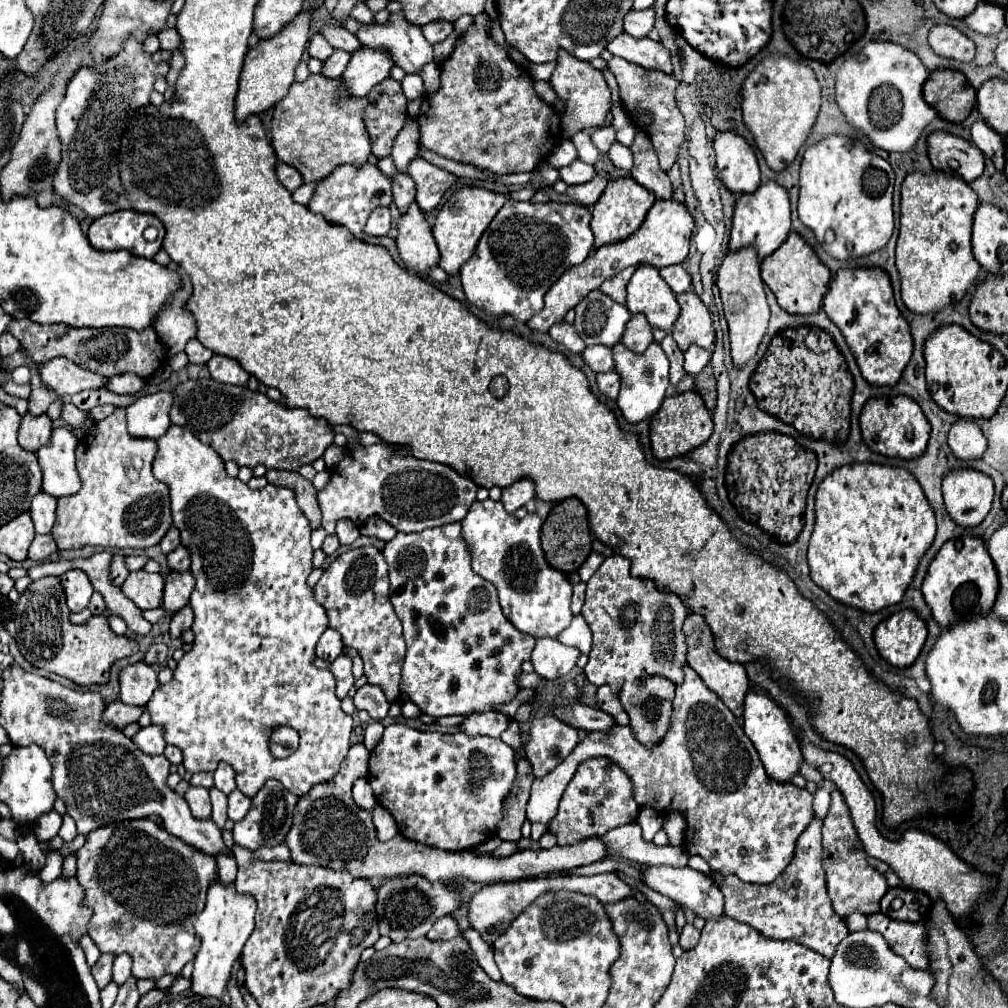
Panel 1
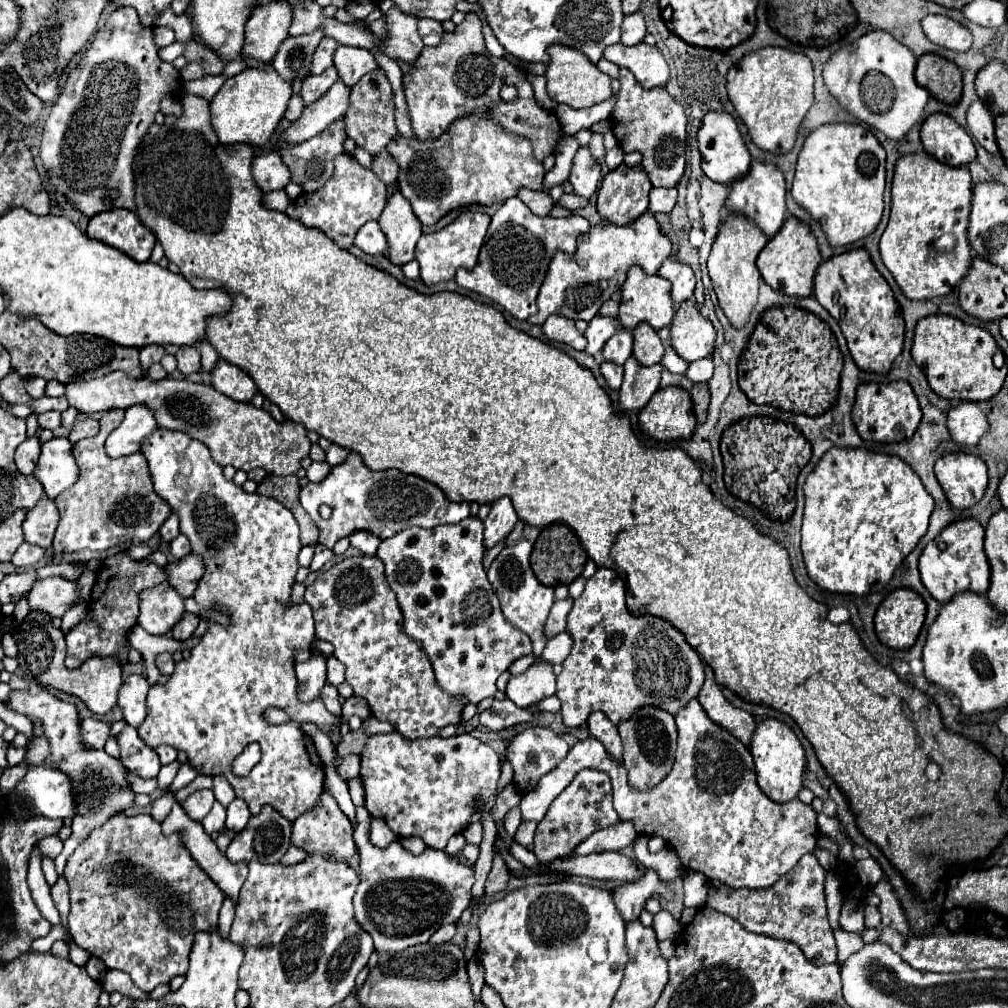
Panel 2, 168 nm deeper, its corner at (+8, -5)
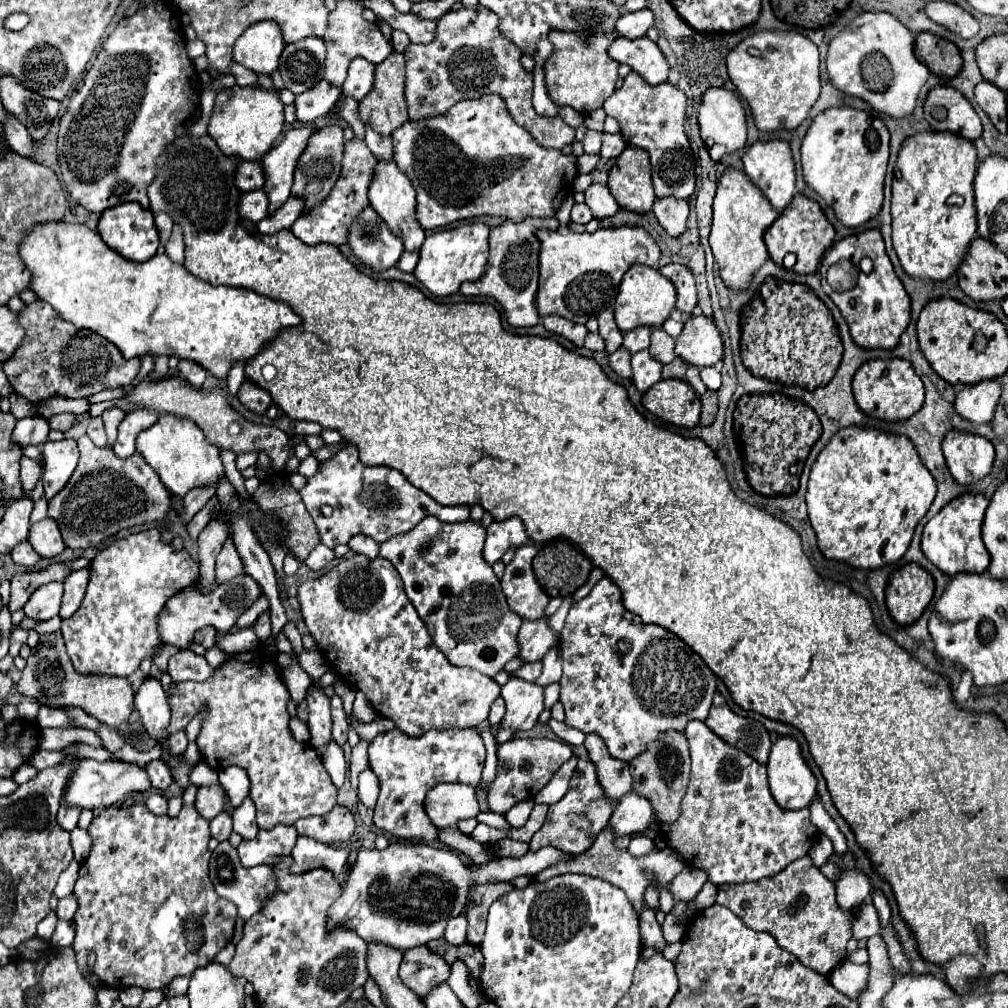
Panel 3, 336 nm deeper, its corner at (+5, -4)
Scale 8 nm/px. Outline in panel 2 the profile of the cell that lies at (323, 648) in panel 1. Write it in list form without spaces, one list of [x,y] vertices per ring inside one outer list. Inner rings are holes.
[[[312,655],[310,661],[294,665],[298,679],[298,697],[300,701],[314,701],[320,697],[320,691],[326,683],[326,659],[322,655]]]

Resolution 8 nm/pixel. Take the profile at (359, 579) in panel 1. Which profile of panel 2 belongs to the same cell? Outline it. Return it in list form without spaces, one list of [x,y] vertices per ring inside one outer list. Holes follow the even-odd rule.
[[[358,555],[344,559],[330,567],[328,571],[320,573],[312,585],[306,587],[304,601],[312,607],[314,613],[314,625],[316,625],[316,637],[332,643],[334,657],[346,665],[346,681],[354,687],[354,695],[368,701],[370,711],[380,721],[392,723],[392,727],[408,737],[434,737],[438,729],[446,725],[458,725],[462,723],[462,711],[468,705],[464,695],[450,695],[446,693],[434,677],[432,663],[422,649],[422,643],[408,637],[402,631],[402,609],[396,601],[396,593],[386,583],[384,565],[378,557]]]

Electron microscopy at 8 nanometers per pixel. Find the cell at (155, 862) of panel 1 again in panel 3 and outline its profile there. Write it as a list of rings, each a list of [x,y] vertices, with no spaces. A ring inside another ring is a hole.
[[[197,786],[183,790],[183,808],[175,818],[155,816],[147,806],[137,804],[109,806],[103,808],[89,826],[93,844],[89,856],[81,862],[73,890],[79,902],[73,918],[77,926],[73,950],[83,974],[87,970],[87,952],[95,952],[97,960],[93,964],[93,972],[107,988],[165,988],[175,976],[191,976],[195,968],[213,962],[217,952],[233,936],[237,906],[221,898],[209,880],[209,820],[197,814],[193,806],[195,794]]]

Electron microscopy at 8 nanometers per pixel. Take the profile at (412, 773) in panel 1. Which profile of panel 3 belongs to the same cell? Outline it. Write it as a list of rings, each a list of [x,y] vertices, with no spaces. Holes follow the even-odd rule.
[[[399,728],[377,734],[369,742],[369,768],[379,778],[379,800],[373,822],[377,828],[397,838],[421,838],[435,842],[439,828],[425,814],[425,794],[441,782],[461,782],[477,786],[485,764],[485,744],[475,728],[433,730],[419,738],[403,734]]]

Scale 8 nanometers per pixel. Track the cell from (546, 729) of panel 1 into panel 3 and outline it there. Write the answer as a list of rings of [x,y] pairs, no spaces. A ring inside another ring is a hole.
[[[513,738],[497,748],[497,778],[487,788],[487,802],[491,812],[505,814],[511,806],[523,800],[531,800],[559,770],[563,762],[571,758],[571,746],[563,740],[549,740],[549,738]]]

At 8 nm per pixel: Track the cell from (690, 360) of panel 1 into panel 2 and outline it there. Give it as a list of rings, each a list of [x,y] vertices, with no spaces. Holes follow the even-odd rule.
[[[700,359],[700,361],[694,361],[690,363],[690,369],[686,373],[686,377],[692,381],[692,383],[708,383],[710,377],[714,373],[714,363],[712,359]]]

